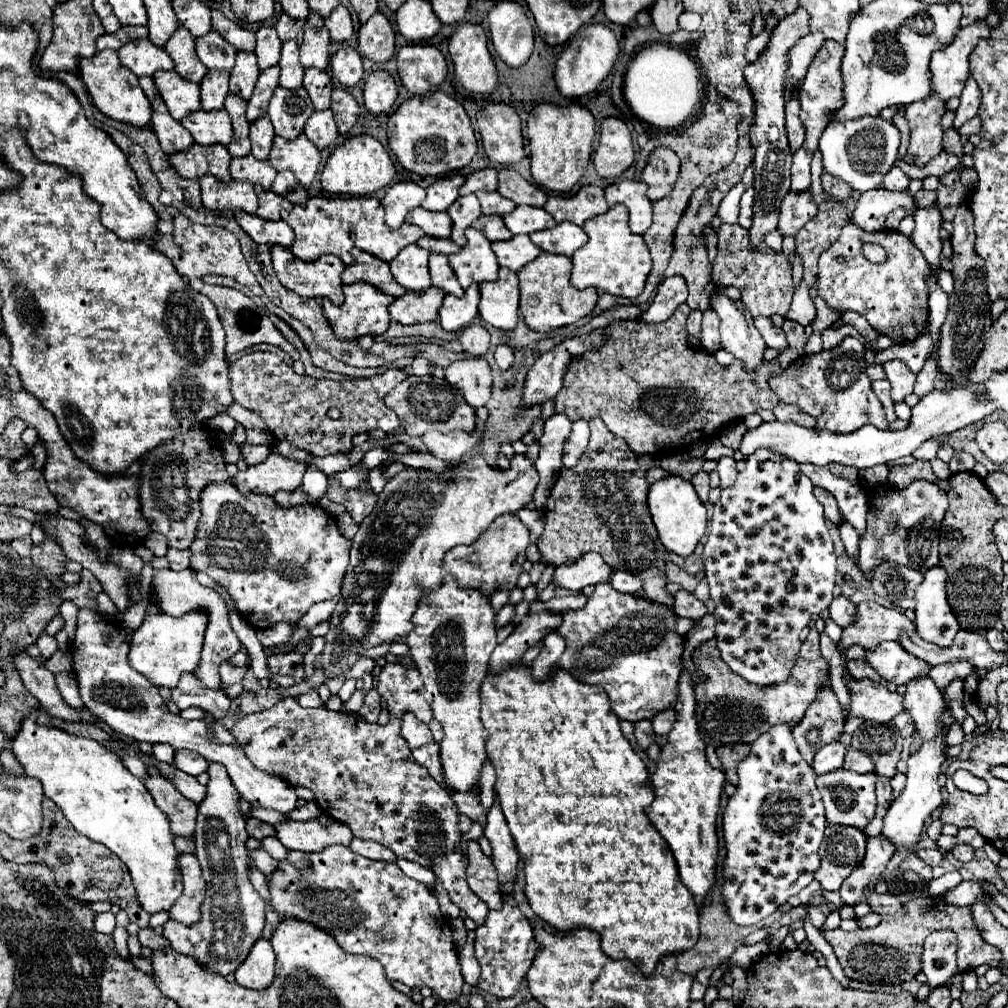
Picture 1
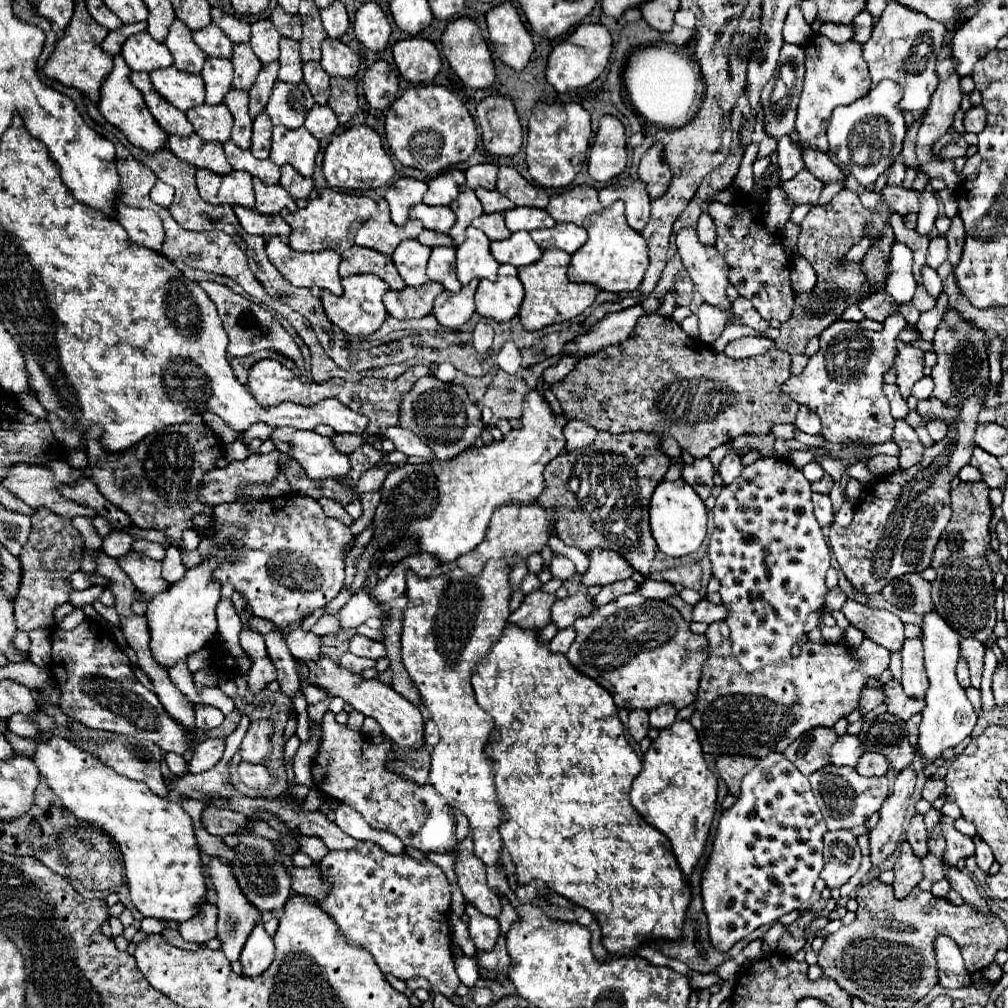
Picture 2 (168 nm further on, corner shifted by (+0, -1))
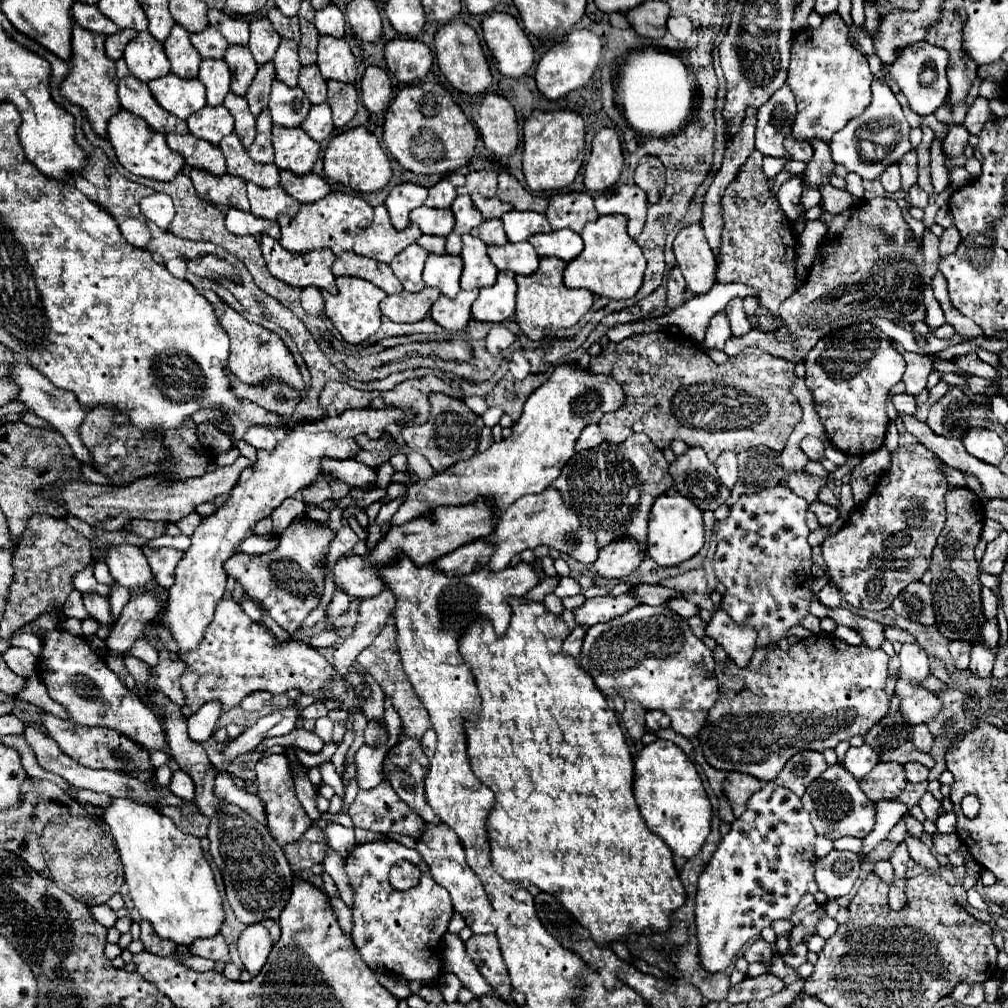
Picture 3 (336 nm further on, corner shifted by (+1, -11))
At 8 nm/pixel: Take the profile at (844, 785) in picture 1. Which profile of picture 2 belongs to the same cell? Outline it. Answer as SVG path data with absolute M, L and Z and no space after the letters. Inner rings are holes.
M825 765L823 769L809 775L809 783L817 801L821 805L821 813L825 815L825 823L829 831L851 829L863 825L873 813L881 809L881 803L889 795L889 781L885 777L861 777L853 767L833 767Z

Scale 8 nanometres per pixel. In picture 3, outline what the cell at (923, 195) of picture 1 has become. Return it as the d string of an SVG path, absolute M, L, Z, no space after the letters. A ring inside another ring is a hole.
M874 197L838 215L824 211L820 221L826 225L826 235L814 253L808 277L796 293L780 305L784 327L770 333L752 329L744 337L730 337L724 347L726 355L732 357L746 347L760 347L774 357L804 363L820 339L846 325L874 317L890 321L902 319L908 323L924 321L924 281L922 269L916 269L922 267L922 255L914 253L914 245L918 243L912 239L912 229L904 221L896 199Z

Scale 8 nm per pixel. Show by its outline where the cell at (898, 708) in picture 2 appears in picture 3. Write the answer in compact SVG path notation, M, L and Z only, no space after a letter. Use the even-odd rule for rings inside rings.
M902 681L902 687L898 685L896 695L900 697L898 713L910 725L918 725L918 723L932 721L938 715L940 707L942 707L942 703L940 703L940 699L936 695L932 695L924 687L912 689L912 685L904 685L904 681Z

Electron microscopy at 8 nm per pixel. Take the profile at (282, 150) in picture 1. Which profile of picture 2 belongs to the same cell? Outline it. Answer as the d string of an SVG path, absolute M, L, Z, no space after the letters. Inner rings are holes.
M281 125L273 127L271 161L277 163L279 167L289 163L301 175L311 177L317 151L319 151L319 141L305 127L297 127L293 131Z

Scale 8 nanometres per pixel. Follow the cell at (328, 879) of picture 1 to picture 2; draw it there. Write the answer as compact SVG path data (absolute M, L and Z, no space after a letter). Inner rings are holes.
M359 841L357 847L349 851L329 851L329 855L321 861L321 871L333 883L333 891L319 905L335 919L341 933L349 939L351 945L367 949L385 975L391 973L401 981L419 975L431 983L433 991L439 991L447 997L455 995L455 989L461 981L455 973L451 953L451 931L447 925L451 885L445 873L433 861L417 861L407 853L391 855L373 841Z

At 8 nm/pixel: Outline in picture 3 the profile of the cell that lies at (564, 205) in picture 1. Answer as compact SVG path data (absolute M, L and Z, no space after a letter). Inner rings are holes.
M572 191L572 193L560 193L550 199L550 205L546 209L546 217L552 225L552 229L572 229L576 233L582 233L584 225L588 221L596 221L598 213L594 209L594 199L584 191Z

